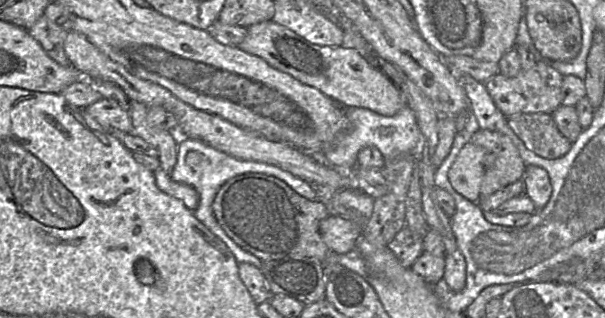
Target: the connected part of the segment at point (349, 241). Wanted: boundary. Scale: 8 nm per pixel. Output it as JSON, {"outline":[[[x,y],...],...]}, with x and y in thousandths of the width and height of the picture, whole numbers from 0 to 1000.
{"outline":[[[544,676],[527,711],[531,745],[547,799],[572,799],[585,789],[598,714],[582,689]]]}

